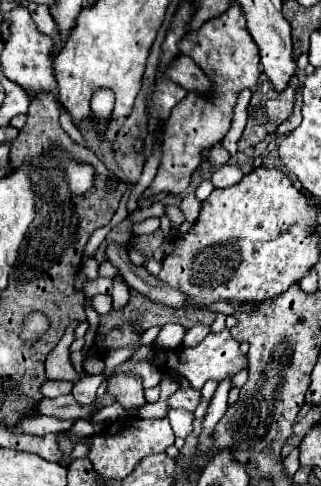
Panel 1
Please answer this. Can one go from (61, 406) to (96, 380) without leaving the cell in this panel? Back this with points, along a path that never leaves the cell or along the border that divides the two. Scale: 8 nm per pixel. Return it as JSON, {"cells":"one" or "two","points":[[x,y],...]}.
{"cells":"two","points":[[71,394],[74,396],[74,399],[80,405],[88,406],[91,404],[96,404]]}

